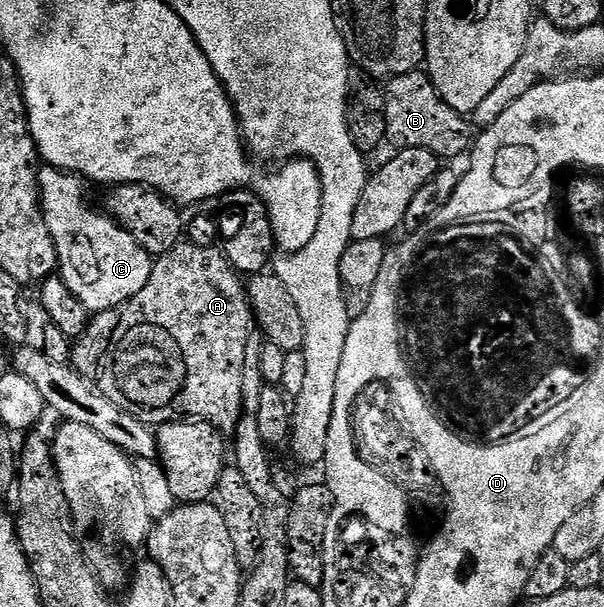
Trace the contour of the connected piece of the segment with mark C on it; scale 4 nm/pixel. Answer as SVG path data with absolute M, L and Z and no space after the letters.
M47 164L40 168L40 208L44 211L44 219L50 228L50 236L56 245L56 260L58 263L59 277L63 278L68 285L68 290L80 300L89 311L99 312L109 310L115 306L121 306L124 299L129 302L146 284L152 275L153 259L126 232L117 224L116 219L109 218L107 213L99 209L91 210L88 202L84 199L85 183L77 175L69 174L67 170L59 170L56 166Z

